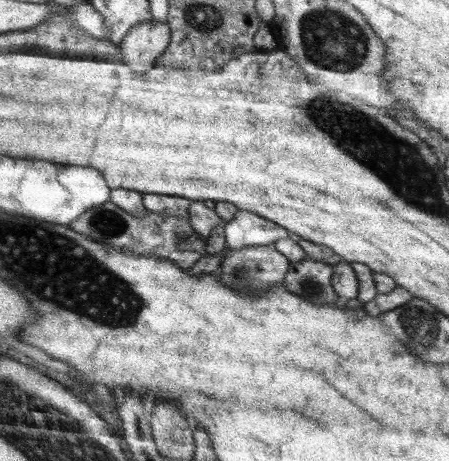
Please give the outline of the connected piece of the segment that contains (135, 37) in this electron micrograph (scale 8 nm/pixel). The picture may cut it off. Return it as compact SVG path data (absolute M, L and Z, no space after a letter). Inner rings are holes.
M152 17L133 26L121 40L121 60L137 74L153 68L157 58L167 49L170 35L169 24Z

